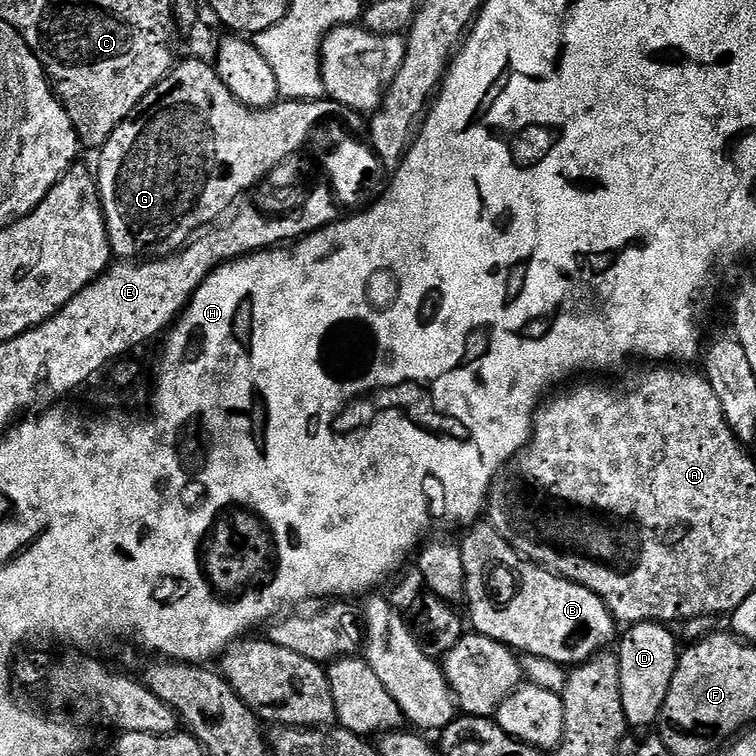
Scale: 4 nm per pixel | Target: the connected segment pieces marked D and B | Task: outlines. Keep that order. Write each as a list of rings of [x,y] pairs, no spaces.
[[[636,622],[624,636],[620,644],[620,685],[622,686],[622,710],[628,719],[629,729],[648,730],[657,723],[670,690],[670,678],[678,659],[678,647],[672,637],[673,629],[659,622]]]
[[[487,522],[477,523],[475,526],[467,529],[468,537],[462,540],[460,544],[460,553],[462,554],[462,566],[466,566],[466,586],[464,587],[464,600],[468,604],[467,619],[472,619],[472,624],[477,633],[486,638],[494,638],[498,642],[502,642],[515,650],[517,653],[525,654],[529,652],[532,656],[541,656],[544,660],[549,660],[552,664],[568,664],[567,666],[575,666],[583,664],[593,654],[599,653],[601,650],[609,647],[608,643],[612,640],[612,635],[615,634],[618,628],[617,621],[613,620],[612,612],[602,602],[602,598],[598,598],[598,594],[594,594],[590,590],[586,590],[586,586],[570,582],[566,578],[562,578],[558,573],[552,572],[549,568],[541,568],[540,565],[532,563],[530,560],[525,560],[520,553],[515,552],[506,542],[506,538],[502,538],[502,534],[498,534],[495,528]]]

